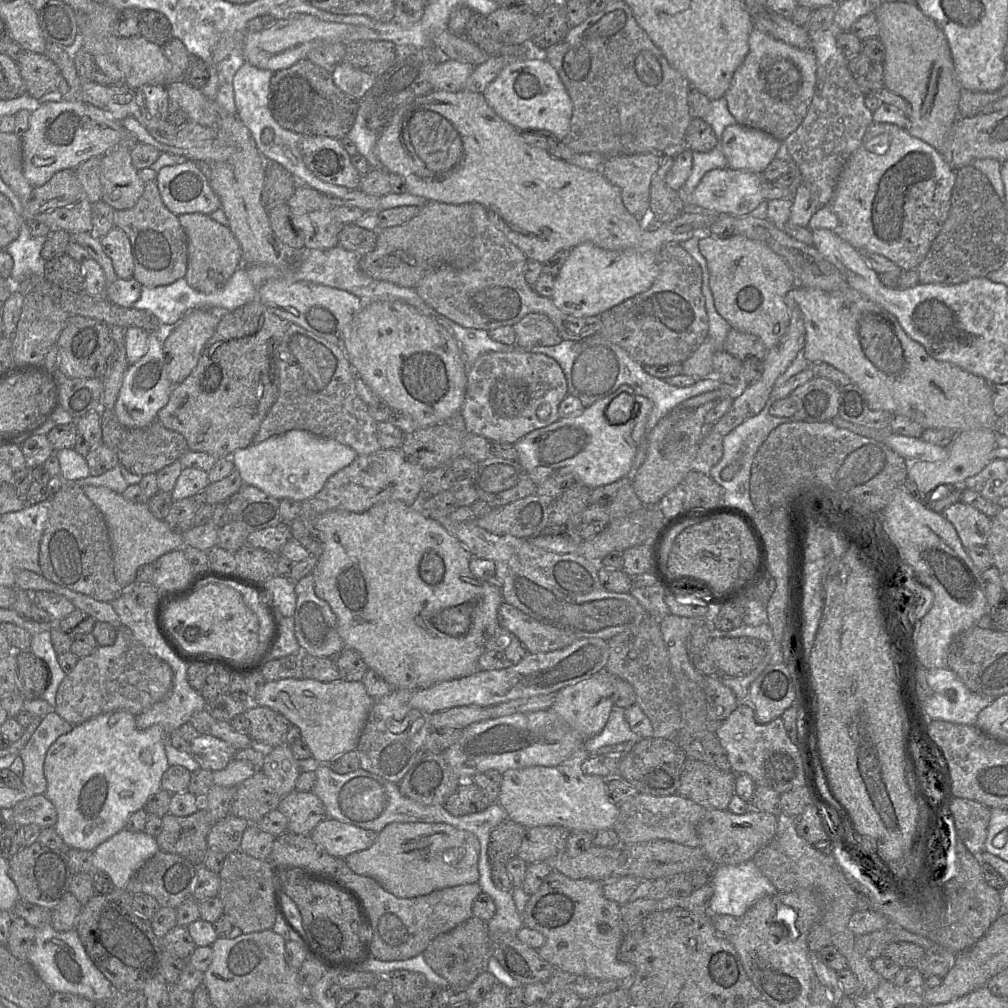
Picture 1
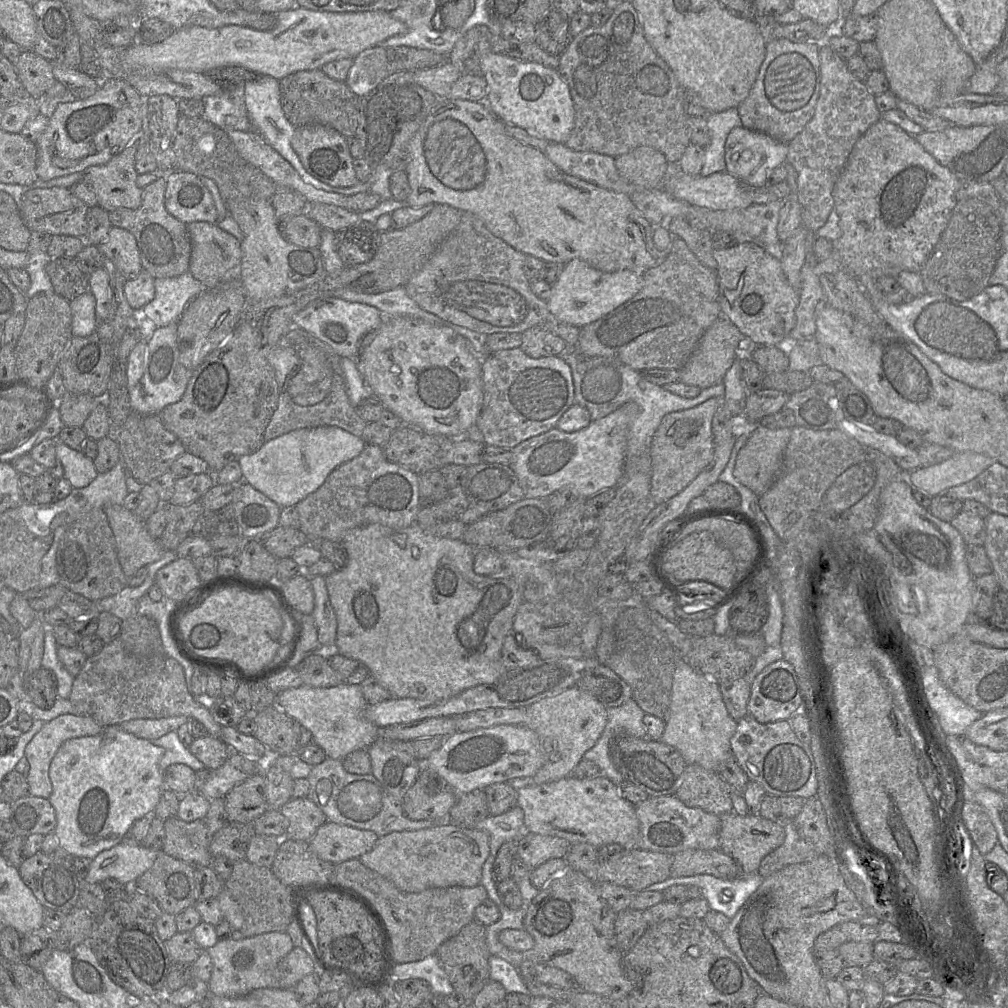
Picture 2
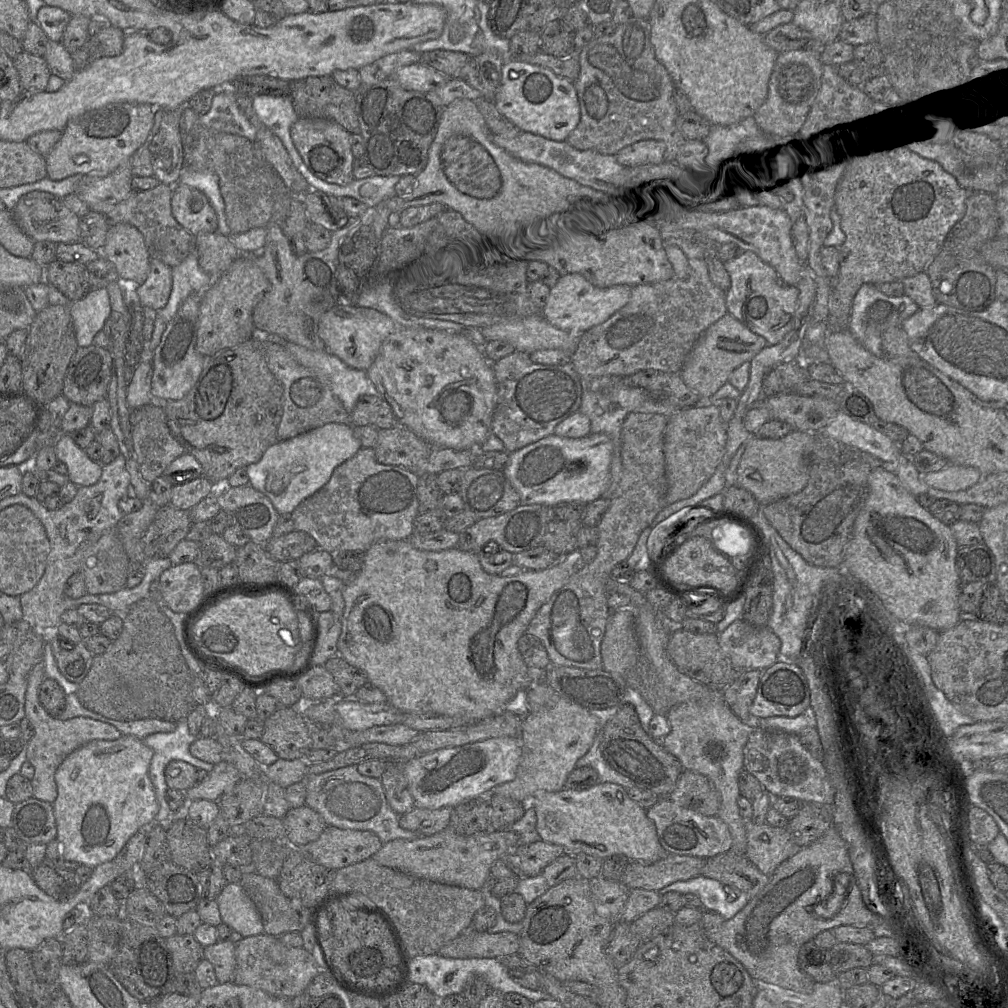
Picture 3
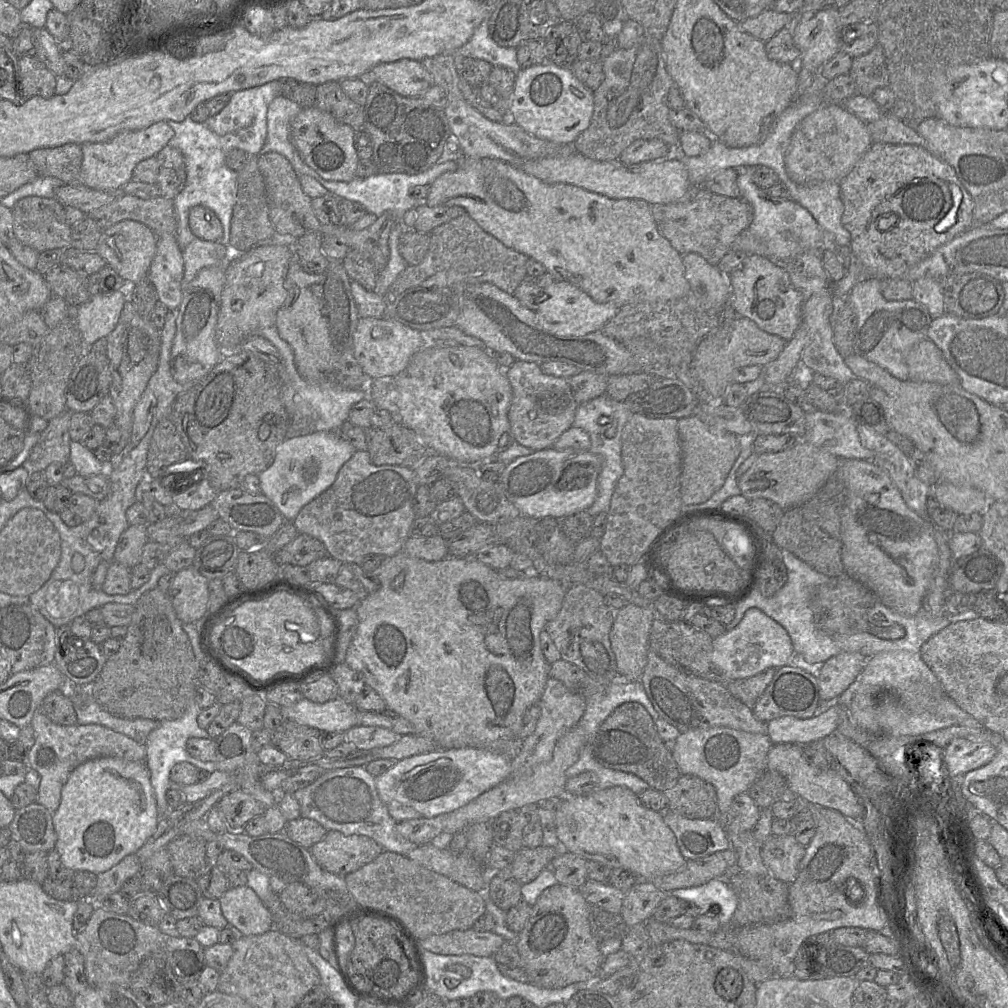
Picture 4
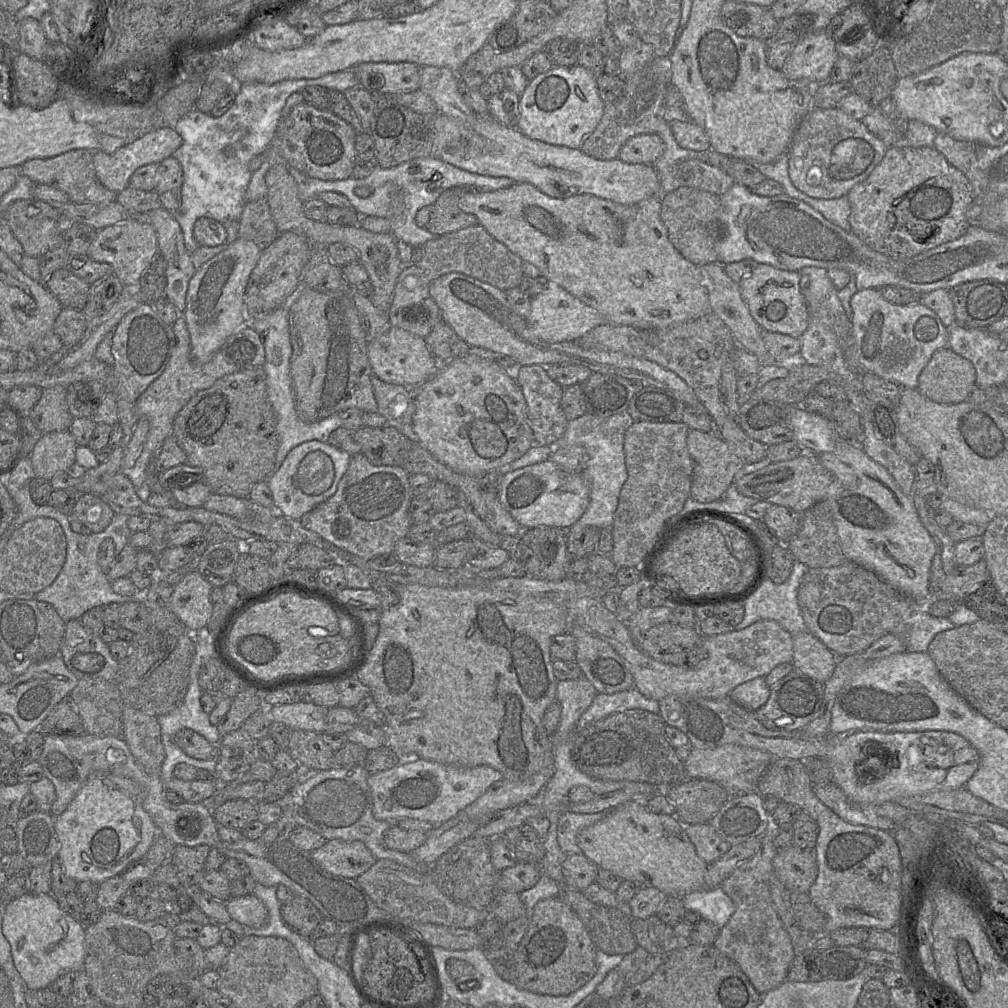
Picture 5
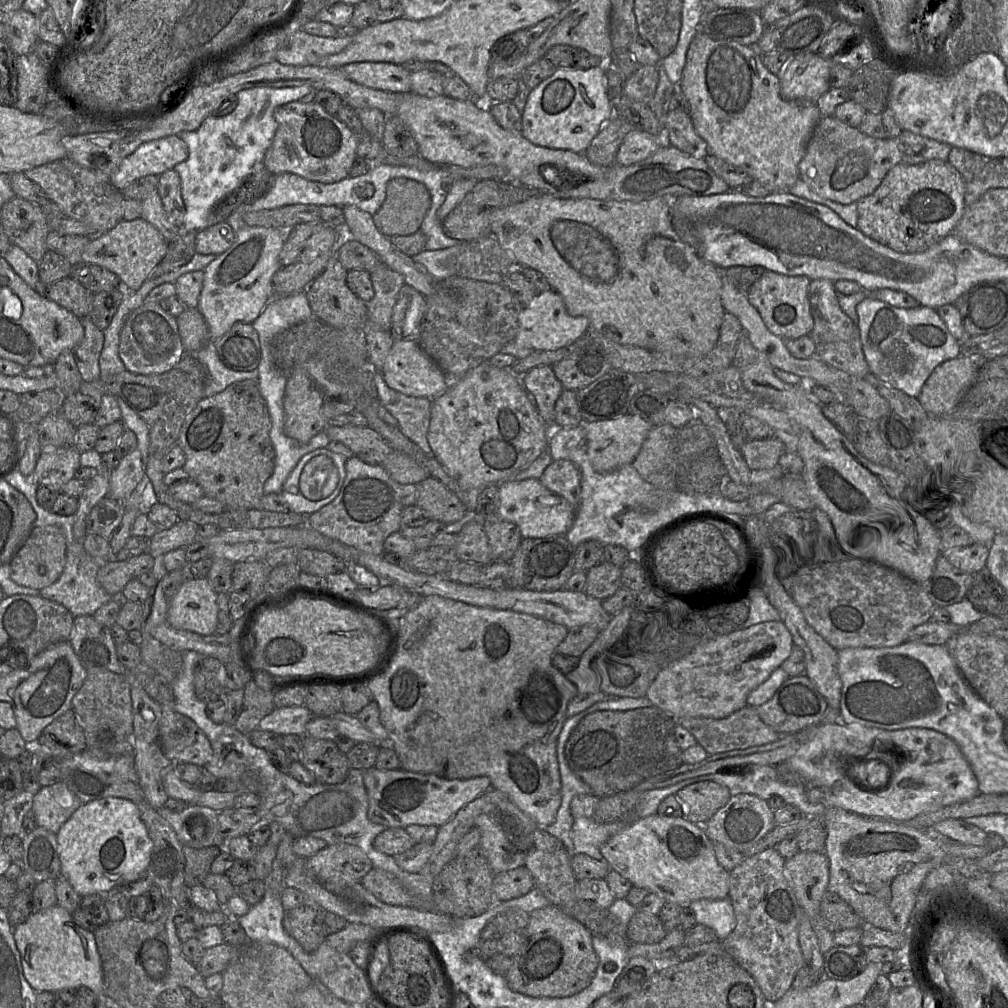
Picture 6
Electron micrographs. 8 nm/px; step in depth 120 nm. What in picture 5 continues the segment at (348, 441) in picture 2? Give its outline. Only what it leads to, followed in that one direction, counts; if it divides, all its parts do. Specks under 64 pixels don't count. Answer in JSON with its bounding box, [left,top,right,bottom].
[266,440,350,520]

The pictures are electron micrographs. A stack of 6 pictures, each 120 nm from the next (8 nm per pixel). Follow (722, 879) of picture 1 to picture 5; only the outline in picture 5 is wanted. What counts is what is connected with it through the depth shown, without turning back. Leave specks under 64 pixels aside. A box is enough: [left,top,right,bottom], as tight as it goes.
[681,886,735,929]

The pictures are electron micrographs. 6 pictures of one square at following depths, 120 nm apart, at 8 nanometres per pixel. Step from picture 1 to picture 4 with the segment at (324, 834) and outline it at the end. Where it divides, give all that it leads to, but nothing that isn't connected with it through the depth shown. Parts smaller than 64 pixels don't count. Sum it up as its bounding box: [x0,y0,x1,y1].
[310,830,383,877]

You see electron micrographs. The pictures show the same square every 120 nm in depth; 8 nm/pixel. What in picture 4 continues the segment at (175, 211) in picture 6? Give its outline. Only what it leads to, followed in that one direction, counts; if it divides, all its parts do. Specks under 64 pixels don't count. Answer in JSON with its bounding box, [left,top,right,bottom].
[155,145,186,200]

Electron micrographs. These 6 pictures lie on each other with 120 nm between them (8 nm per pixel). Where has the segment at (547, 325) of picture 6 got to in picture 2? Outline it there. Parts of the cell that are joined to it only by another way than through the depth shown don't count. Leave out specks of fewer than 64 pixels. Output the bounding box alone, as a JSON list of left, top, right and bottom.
[546,259,643,328]

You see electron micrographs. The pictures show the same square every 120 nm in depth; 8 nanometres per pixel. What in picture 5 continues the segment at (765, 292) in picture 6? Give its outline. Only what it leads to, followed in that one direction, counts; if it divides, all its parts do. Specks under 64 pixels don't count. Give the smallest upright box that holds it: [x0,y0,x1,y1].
[739,263,809,338]

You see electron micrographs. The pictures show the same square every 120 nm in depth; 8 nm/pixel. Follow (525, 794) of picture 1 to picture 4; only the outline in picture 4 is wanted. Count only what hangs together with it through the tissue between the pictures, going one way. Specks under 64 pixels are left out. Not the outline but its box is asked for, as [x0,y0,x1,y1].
[554,786,687,882]

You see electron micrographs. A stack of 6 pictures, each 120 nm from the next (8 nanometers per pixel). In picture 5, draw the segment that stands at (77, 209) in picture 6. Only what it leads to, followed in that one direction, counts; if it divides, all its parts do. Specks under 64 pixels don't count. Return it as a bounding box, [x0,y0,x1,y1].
[20,149,118,203]

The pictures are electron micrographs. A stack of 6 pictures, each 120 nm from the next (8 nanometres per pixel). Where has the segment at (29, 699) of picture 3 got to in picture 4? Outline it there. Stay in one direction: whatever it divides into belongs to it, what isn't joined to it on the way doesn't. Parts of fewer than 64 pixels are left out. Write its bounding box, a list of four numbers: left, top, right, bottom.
[28,705,146,822]

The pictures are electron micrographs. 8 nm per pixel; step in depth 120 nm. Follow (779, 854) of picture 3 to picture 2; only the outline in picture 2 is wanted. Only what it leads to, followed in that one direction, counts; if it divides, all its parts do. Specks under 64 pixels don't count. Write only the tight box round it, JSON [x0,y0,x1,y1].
[717,812,784,875]

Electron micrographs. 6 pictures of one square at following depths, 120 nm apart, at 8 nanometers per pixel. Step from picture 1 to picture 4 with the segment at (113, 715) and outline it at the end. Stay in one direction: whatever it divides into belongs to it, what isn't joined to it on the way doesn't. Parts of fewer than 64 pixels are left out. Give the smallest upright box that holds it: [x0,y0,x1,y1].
[53,757,159,875]

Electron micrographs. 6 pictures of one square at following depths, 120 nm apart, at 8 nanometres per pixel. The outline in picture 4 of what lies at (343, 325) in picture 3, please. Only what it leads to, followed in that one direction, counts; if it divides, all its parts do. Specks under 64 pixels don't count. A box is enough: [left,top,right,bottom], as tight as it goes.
[353,318,425,380]

